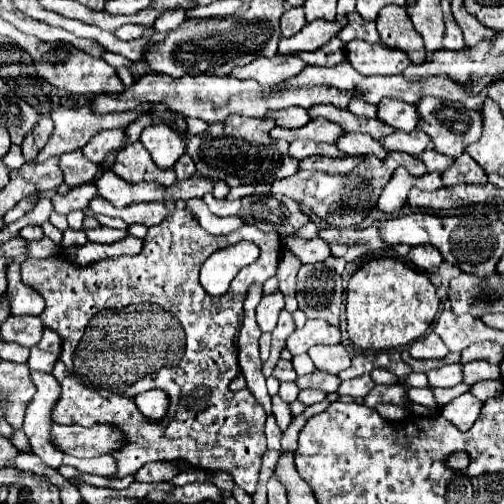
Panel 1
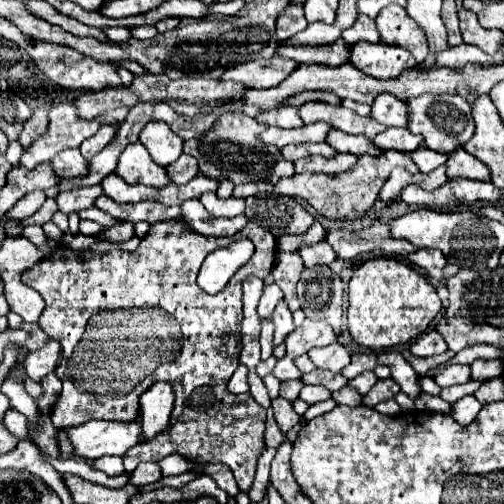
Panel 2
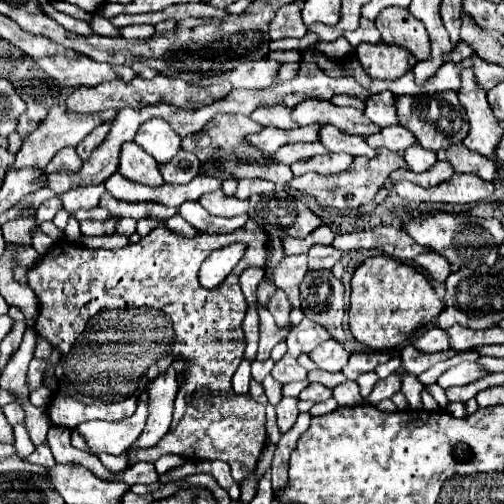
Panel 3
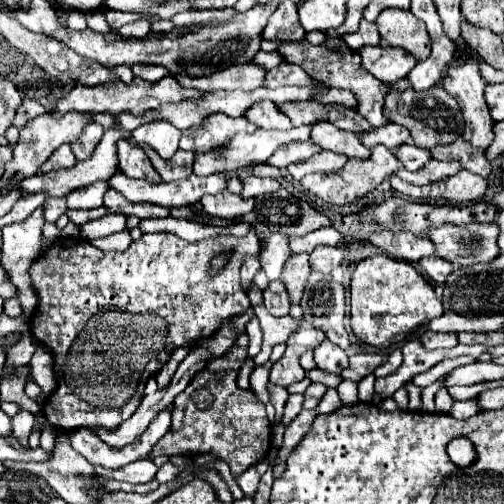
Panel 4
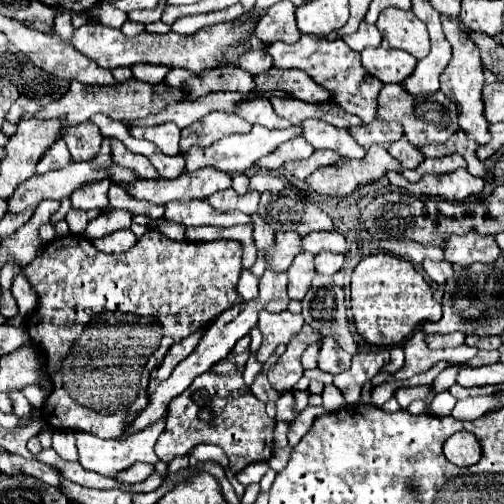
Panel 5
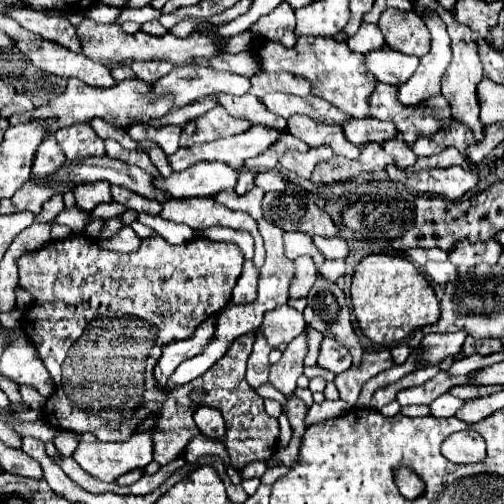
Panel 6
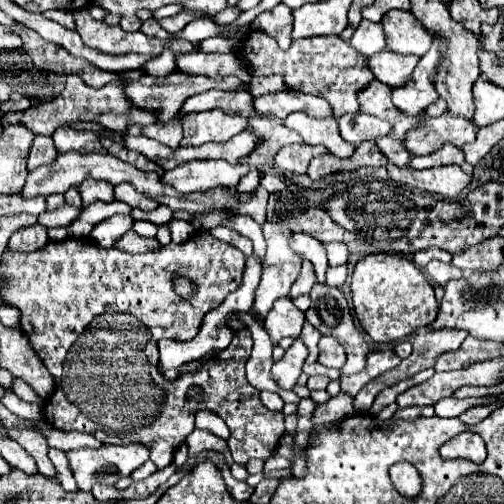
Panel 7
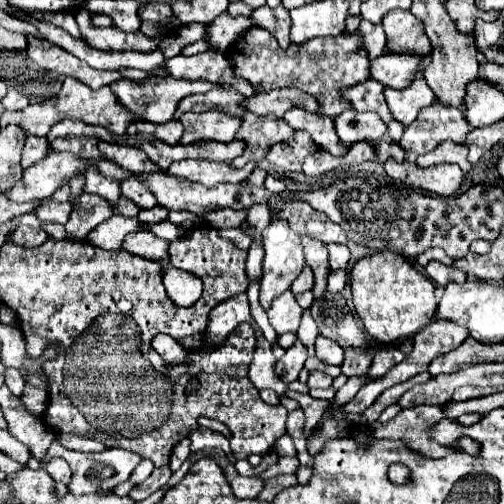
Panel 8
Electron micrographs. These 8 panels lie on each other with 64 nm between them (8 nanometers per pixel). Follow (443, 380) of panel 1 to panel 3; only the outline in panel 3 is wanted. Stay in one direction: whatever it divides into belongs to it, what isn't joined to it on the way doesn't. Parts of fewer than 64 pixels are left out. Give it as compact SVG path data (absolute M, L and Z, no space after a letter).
M462 362L450 370L446 370L440 378L438 378L438 386L442 386L444 390L450 386L464 386L470 382L476 382L484 376L486 372L476 364L476 362Z

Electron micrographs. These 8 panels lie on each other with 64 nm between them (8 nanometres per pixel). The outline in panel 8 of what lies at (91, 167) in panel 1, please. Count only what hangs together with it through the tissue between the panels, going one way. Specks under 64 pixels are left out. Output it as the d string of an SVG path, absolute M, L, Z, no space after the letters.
M28 136L28 140L26 140L26 154L22 156L22 168L28 168L30 164L36 164L44 156L48 156L50 152L52 152L52 146L50 146L48 138Z

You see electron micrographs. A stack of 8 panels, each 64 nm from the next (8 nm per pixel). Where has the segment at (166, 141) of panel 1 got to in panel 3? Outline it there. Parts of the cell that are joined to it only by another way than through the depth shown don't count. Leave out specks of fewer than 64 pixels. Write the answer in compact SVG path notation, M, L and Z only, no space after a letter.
M160 118L142 124L134 142L140 144L150 156L154 156L158 164L170 162L180 150L180 136L166 120Z

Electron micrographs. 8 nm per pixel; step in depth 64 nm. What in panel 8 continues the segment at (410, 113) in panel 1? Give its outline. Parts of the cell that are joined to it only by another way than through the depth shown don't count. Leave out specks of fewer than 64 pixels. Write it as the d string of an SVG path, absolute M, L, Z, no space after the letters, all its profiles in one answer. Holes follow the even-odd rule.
M250 28L244 36L240 36L228 54L232 58L234 70L238 78L246 78L250 84L260 90L272 88L298 88L302 92L312 94L320 102L320 110L326 116L338 116L340 112L352 108L342 96L344 88L352 88L370 78L370 60L362 48L362 40L358 32L340 34L337 37L317 37L306 42L308 58L304 58L304 44L290 46L282 50L276 44L276 38L268 34L264 28ZM308 78L308 80L306 80Z

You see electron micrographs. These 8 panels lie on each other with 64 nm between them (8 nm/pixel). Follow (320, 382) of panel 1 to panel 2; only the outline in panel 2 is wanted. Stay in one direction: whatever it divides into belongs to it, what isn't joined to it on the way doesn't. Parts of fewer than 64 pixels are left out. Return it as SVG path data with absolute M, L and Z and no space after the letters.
M314 370L310 374L304 374L300 380L302 380L302 384L318 384L318 386L324 386L330 392L340 390L346 384L346 378L342 374L332 374L328 370Z

